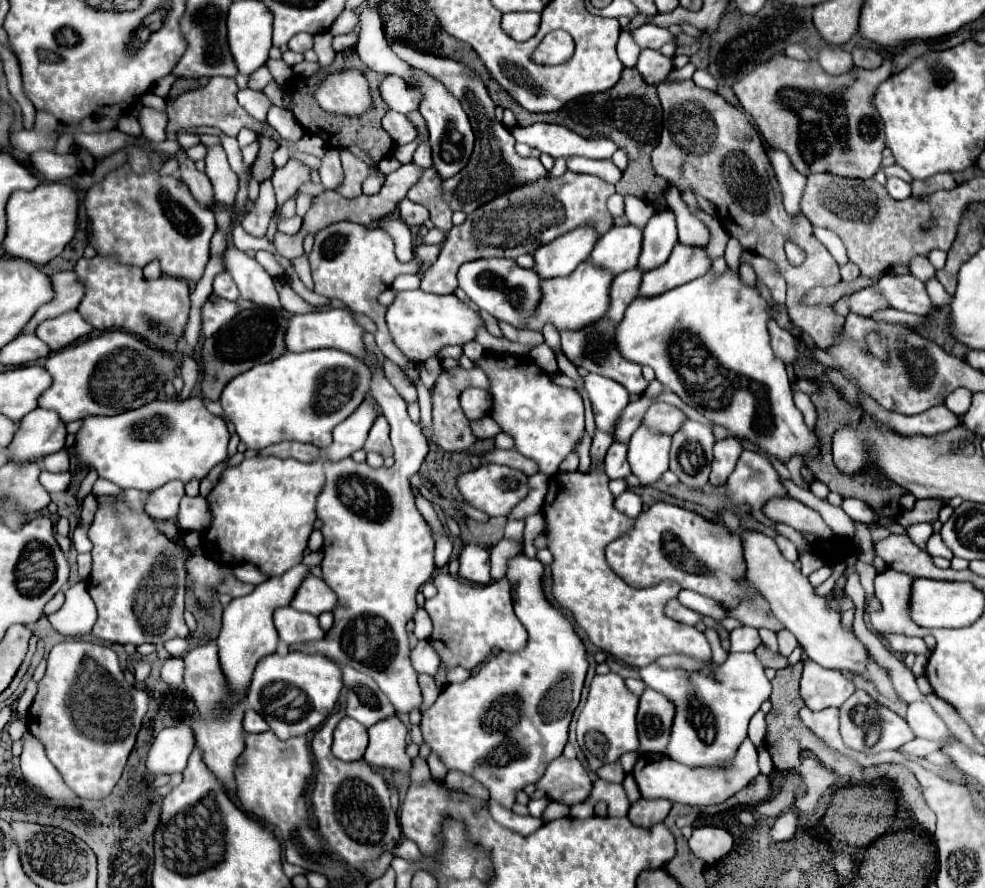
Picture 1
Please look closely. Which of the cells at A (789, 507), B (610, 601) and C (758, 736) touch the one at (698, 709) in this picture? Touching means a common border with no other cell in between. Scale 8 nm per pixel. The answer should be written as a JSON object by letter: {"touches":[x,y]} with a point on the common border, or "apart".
{"A":"apart","B":{"touches":[646,664]},"C":{"touches":[748,723]}}

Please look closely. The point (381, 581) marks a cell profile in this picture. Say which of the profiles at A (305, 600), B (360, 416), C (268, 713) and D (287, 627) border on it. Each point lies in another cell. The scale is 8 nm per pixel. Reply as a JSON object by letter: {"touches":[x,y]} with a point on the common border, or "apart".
{"A":{"touches":[332,591]},"B":{"touches":[336,460]},"C":{"touches":[319,654]},"D":{"touches":[312,641]}}

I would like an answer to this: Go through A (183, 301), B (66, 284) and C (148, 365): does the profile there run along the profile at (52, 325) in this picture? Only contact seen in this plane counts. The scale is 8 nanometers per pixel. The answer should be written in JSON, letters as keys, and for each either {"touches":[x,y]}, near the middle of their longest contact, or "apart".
{"A":{"touches":[83,318]},"B":{"touches":[53,318]},"C":{"touches":[62,348]}}

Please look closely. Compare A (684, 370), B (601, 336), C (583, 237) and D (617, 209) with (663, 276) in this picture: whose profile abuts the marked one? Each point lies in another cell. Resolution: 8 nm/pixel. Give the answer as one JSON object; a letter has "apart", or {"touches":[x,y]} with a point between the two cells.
{"A":{"touches":[673,288]},"B":"apart","C":"apart","D":"apart"}

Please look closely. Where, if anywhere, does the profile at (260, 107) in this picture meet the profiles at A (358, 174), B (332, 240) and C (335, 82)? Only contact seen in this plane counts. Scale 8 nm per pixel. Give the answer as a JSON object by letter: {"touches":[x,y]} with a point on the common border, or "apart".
{"A":"apart","B":"apart","C":"apart"}

